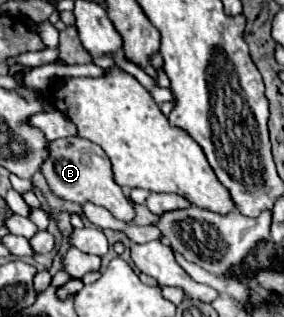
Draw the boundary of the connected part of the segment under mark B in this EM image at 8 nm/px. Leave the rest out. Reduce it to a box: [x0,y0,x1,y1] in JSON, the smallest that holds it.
[40,137,134,221]

